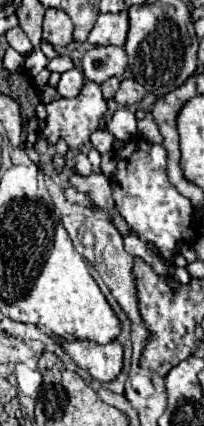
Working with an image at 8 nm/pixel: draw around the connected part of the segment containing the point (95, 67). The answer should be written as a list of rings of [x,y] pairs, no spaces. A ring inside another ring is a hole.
[[[94,46],[82,58],[84,76],[96,84],[102,84],[112,76],[122,76],[126,64],[128,64],[128,56],[124,48],[116,48],[116,46]]]

